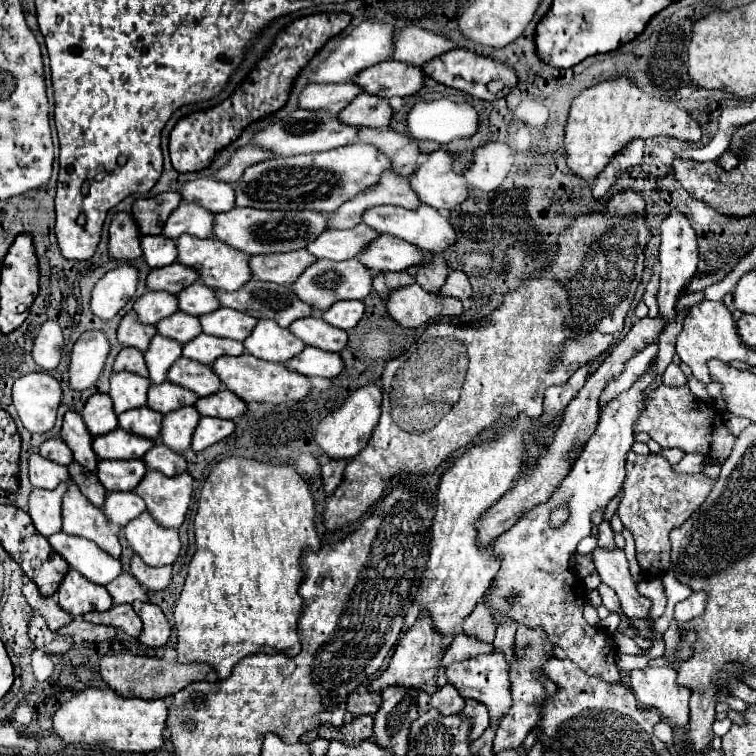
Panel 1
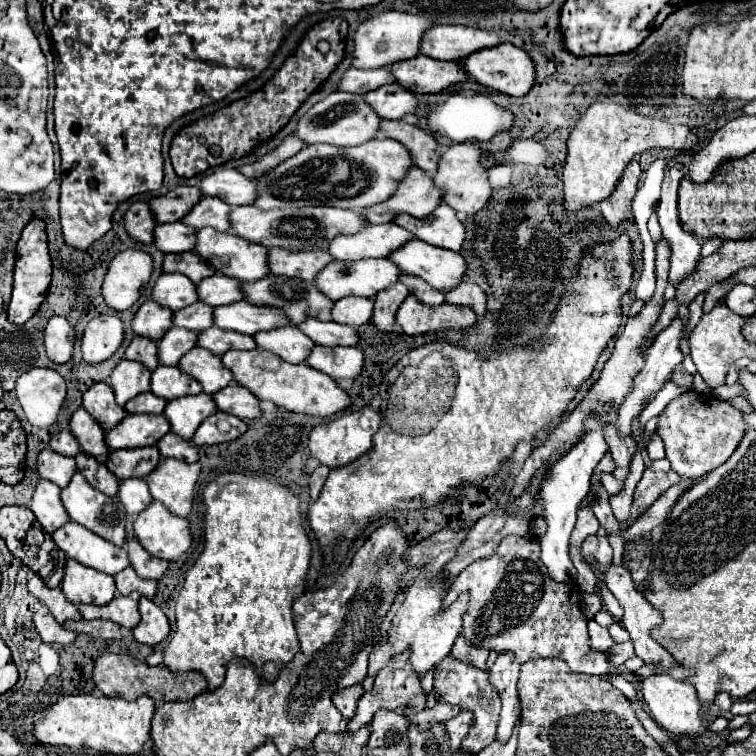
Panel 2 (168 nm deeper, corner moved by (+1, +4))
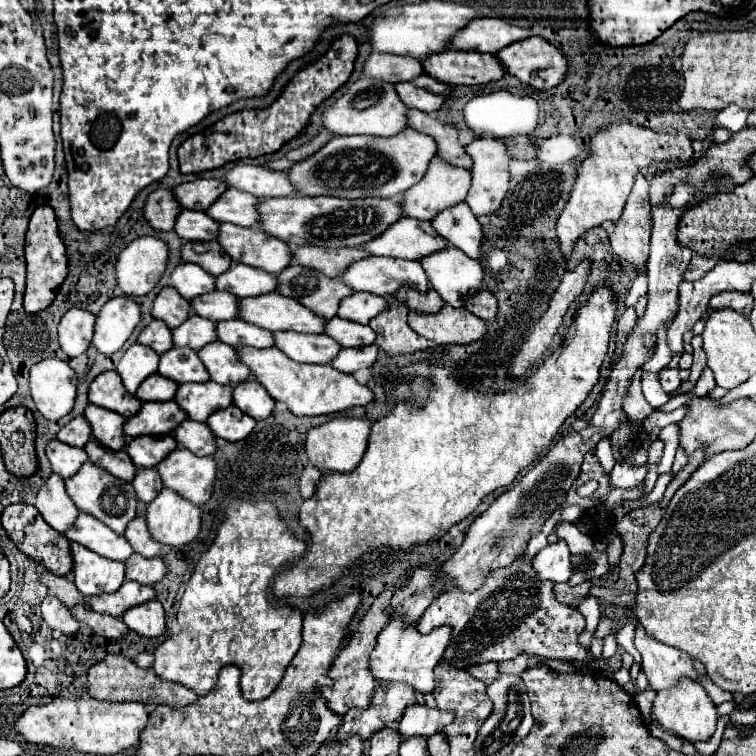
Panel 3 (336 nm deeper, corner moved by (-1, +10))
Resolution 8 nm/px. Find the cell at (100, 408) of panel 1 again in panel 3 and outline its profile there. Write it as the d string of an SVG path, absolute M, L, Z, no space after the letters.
M115 370L111 372L103 372L99 374L91 386L89 386L89 402L97 404L101 408L113 410L125 418L137 414L137 410L141 408L141 402L137 402L137 398L129 392L125 392L121 378L117 376Z

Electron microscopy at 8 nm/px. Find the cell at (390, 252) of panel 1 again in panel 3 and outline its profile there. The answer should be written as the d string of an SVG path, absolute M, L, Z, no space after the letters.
M455 246L419 258L429 284L451 306L463 306L465 296L473 296L483 282L483 270L477 260L469 258Z

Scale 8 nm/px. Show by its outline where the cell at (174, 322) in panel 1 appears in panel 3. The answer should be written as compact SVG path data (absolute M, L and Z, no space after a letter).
M209 292L203 296L197 296L191 300L191 308L197 316L203 316L211 322L219 322L219 320L229 320L229 318L237 318L237 296L229 294L229 292Z

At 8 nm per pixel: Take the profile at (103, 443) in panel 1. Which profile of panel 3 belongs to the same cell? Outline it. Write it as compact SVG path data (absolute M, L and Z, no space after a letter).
M173 400L169 402L143 402L141 410L127 418L127 422L123 424L123 434L125 436L143 436L143 434L171 434L173 428L177 428L177 424L181 424L181 420L185 420L185 412L181 412L181 408L177 408L177 404L173 404Z

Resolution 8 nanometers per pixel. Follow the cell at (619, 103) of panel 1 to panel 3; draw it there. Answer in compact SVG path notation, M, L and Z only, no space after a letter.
M615 122L611 126L599 128L589 138L591 154L579 164L577 180L573 184L571 196L557 220L557 236L561 242L563 254L569 258L573 242L589 228L613 222L621 216L621 208L631 192L635 174L655 162L661 160L689 160L693 154L691 140L683 132L657 132L645 126L629 124L629 122Z

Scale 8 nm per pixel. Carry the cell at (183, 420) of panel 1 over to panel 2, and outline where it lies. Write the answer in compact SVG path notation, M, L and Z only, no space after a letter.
M201 392L197 396L187 396L175 402L167 402L163 414L169 420L171 430L189 440L199 428L199 424L215 412L217 412L217 406L211 394Z

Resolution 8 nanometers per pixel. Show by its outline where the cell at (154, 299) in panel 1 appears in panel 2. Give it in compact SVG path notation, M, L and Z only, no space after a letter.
M161 274L153 288L153 300L173 312L197 302L197 298L197 286L183 274Z

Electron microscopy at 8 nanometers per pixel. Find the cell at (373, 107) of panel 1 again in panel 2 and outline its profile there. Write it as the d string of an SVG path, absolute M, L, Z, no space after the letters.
M387 84L365 94L367 104L381 116L389 120L399 120L405 114L415 114L417 98L399 84Z

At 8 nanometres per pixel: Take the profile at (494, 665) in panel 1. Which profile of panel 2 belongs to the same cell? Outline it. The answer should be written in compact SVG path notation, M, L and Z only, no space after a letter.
M447 656L443 662L439 662L439 666L435 666L433 690L435 690L439 702L457 704L461 710L471 710L471 714L473 714L471 730L469 730L467 738L461 742L461 750L471 750L471 754L479 754L485 746L489 746L495 740L501 702L499 702L499 694L495 692L495 688L489 682L487 672L483 672L475 666L469 666L465 662L459 662L453 656Z

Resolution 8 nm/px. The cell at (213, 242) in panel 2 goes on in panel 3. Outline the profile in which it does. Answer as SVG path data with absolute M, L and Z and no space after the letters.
M221 224L219 246L233 258L233 262L247 264L269 274L277 274L291 262L291 248L255 228L241 228L233 224Z

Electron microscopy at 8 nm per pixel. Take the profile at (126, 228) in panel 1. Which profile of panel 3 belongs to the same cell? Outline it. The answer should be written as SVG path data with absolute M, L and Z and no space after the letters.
M155 190L147 196L143 214L153 230L173 230L181 206L175 202L171 190Z

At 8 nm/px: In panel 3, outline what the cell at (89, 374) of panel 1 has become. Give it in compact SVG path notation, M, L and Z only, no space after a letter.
M127 296L113 298L97 314L91 344L101 354L115 354L127 342L139 320L141 310L131 298Z

